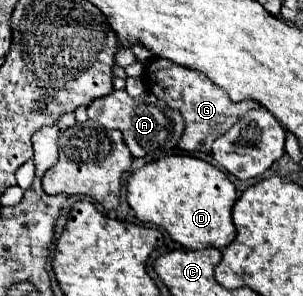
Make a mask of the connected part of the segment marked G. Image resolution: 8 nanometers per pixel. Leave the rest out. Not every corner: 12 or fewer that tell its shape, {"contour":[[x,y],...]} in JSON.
{"contour":[[150,58],[142,82],[186,120],[178,148],[210,152],[256,100],[202,72]]}

